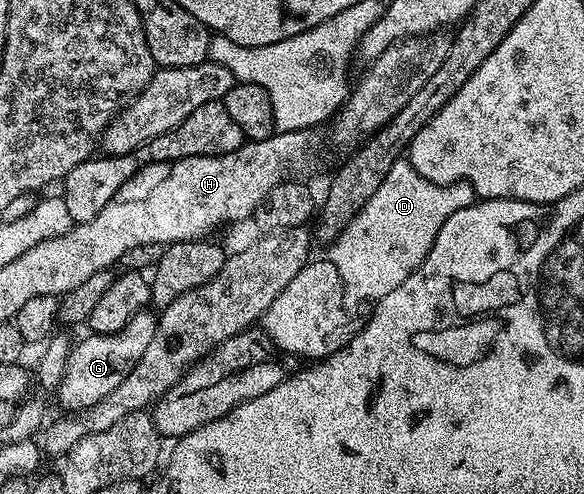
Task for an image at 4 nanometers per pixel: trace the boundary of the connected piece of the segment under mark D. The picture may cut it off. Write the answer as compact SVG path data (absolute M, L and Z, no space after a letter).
M410 161L395 163L393 169L385 173L385 181L381 181L377 193L369 197L365 209L361 209L361 213L353 217L345 233L341 233L341 237L337 237L334 243L330 244L329 258L333 265L337 265L337 273L341 273L346 294L351 297L356 295L359 299L378 301L393 293L393 289L397 289L397 285L401 285L405 277L412 275L423 264L429 249L433 249L433 241L437 241L437 233L443 222L453 217L457 209L465 209L476 202L476 199L475 191L467 183L451 183L448 187L441 187L425 181L425 177L421 177L421 173L413 169Z

